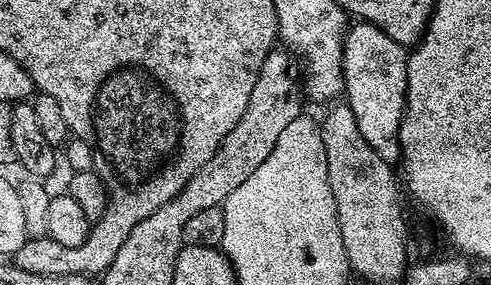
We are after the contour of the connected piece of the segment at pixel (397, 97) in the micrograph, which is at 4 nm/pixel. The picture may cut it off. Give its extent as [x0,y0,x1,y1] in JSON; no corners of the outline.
[342,20,409,164]

